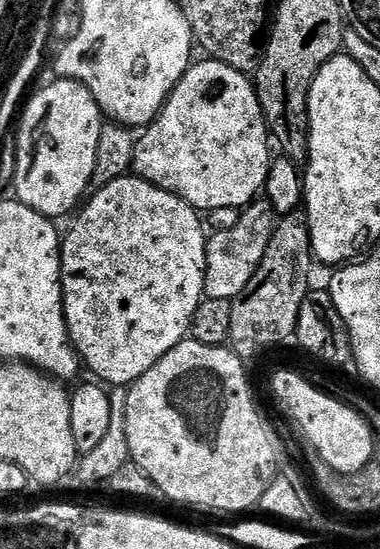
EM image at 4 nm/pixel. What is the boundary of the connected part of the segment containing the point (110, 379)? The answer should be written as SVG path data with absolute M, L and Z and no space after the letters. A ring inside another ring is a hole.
M125 176L101 185L96 191L98 191L96 195L93 193L83 203L84 211L82 206L75 215L76 223L69 228L68 234L66 230L62 238L60 282L64 285L64 317L68 319L70 341L82 359L83 365L89 366L101 378L97 379L109 387L129 387L146 372L150 372L150 368L154 368L154 364L158 364L158 360L162 360L166 352L170 352L179 342L189 337L196 313L206 298L204 281L207 280L207 246L210 238L207 233L204 235L204 226L200 223L201 215L190 203L183 202L177 194L171 194L150 184L145 178Z

